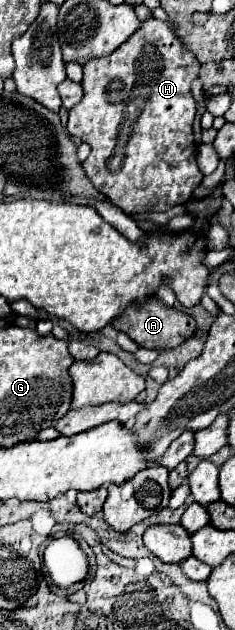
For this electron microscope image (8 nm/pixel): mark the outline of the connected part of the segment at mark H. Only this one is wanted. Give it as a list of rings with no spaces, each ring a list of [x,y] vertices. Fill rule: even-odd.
[[[147,17],[141,23],[141,29],[137,29],[125,45],[117,47],[107,57],[89,61],[89,65],[83,67],[83,73],[81,85],[85,97],[69,109],[67,129],[73,137],[91,145],[91,155],[83,161],[83,171],[95,189],[129,215],[145,213],[149,209],[165,211],[165,207],[183,205],[203,179],[203,173],[193,157],[195,101],[191,95],[191,85],[199,77],[199,61],[195,55],[183,47],[165,21]]]

